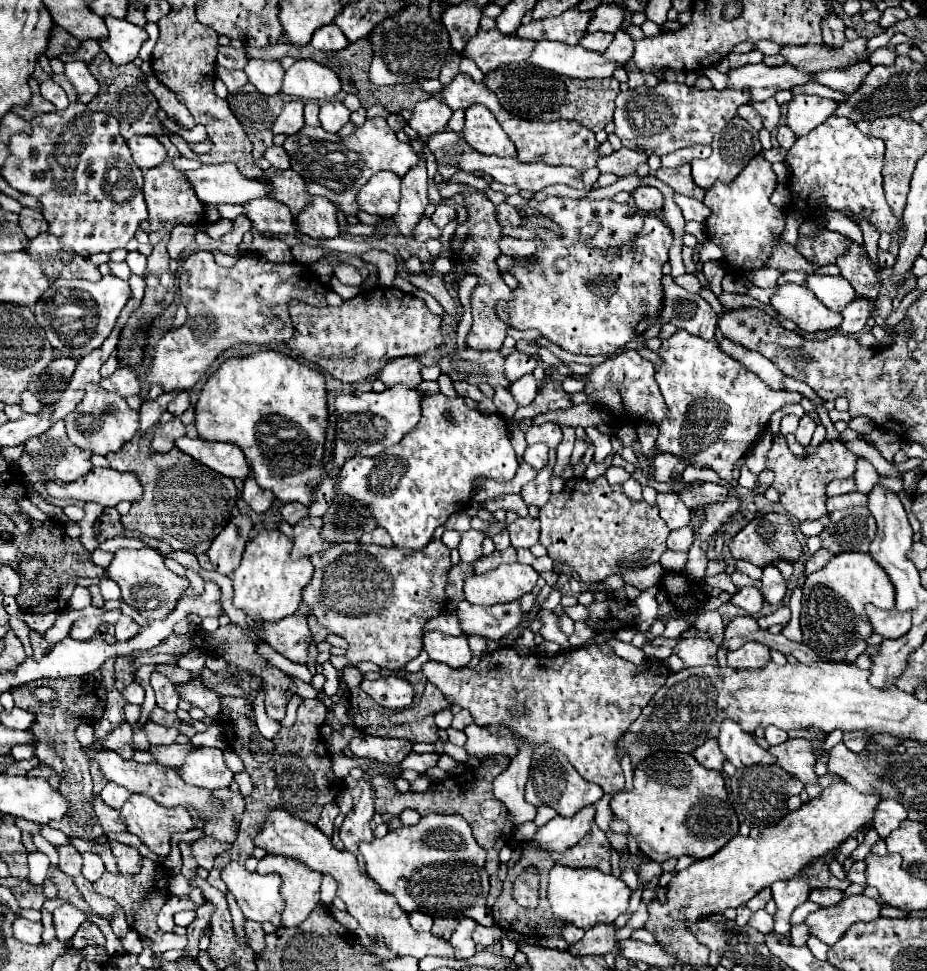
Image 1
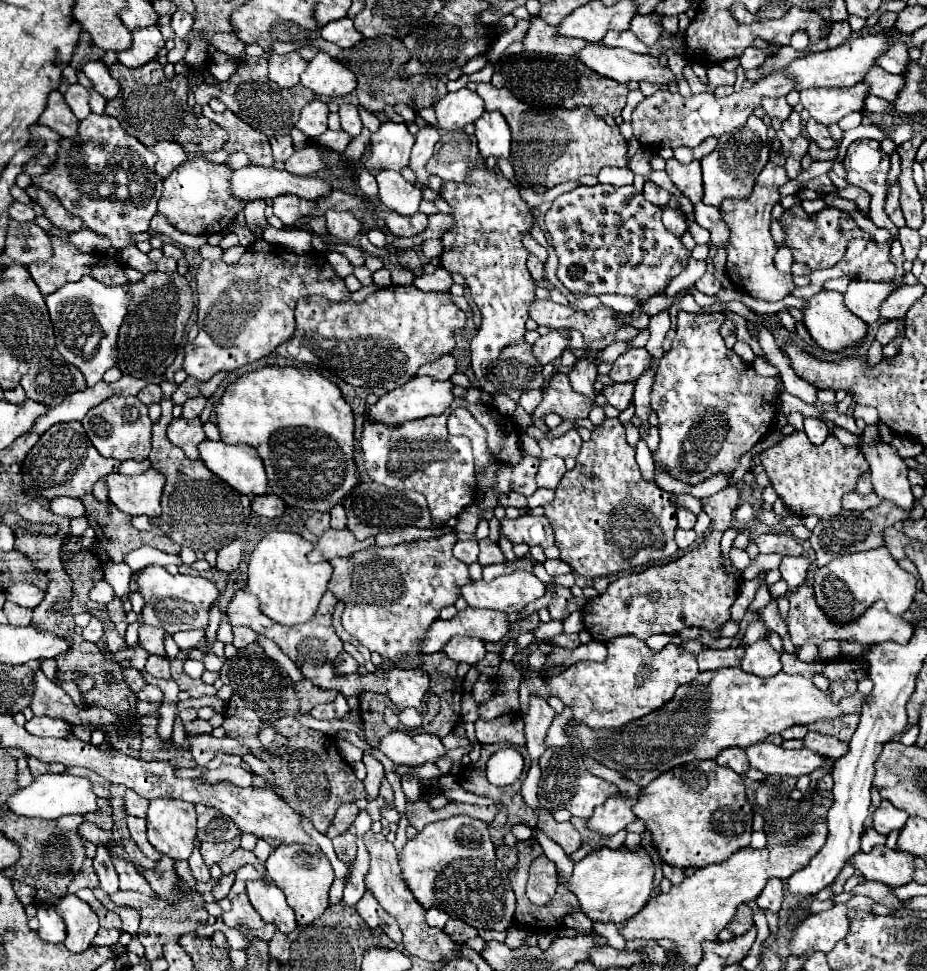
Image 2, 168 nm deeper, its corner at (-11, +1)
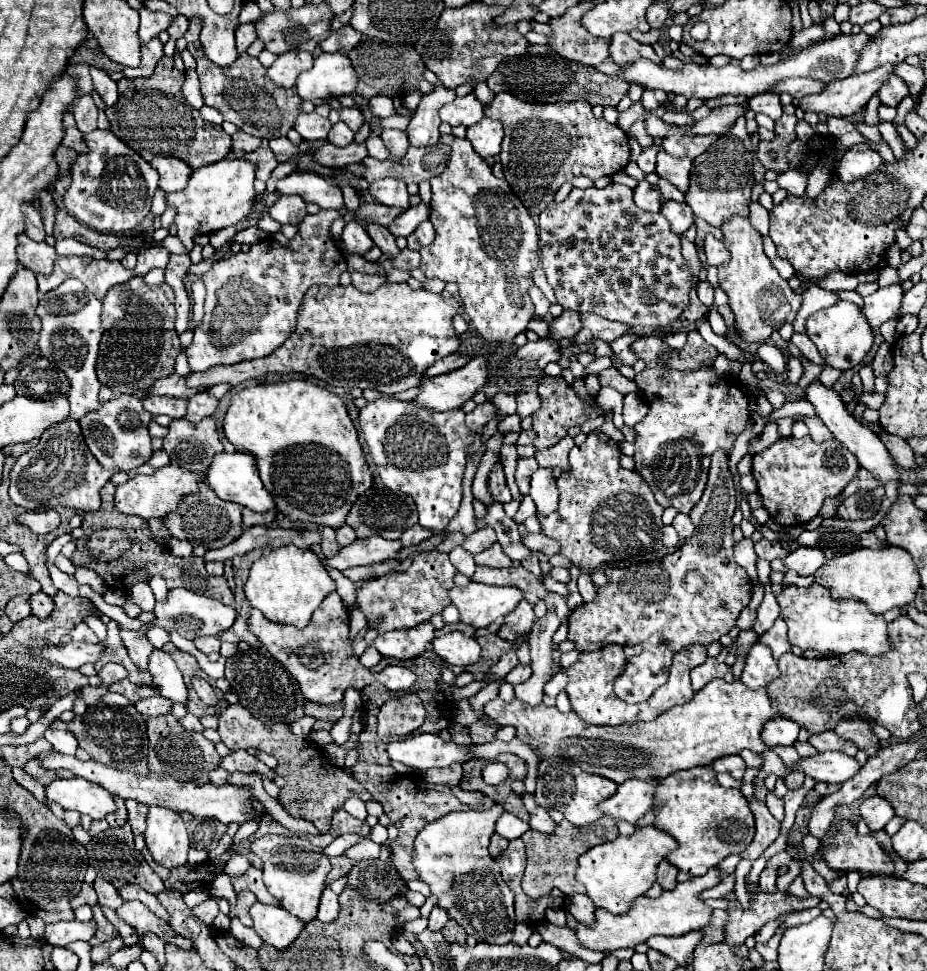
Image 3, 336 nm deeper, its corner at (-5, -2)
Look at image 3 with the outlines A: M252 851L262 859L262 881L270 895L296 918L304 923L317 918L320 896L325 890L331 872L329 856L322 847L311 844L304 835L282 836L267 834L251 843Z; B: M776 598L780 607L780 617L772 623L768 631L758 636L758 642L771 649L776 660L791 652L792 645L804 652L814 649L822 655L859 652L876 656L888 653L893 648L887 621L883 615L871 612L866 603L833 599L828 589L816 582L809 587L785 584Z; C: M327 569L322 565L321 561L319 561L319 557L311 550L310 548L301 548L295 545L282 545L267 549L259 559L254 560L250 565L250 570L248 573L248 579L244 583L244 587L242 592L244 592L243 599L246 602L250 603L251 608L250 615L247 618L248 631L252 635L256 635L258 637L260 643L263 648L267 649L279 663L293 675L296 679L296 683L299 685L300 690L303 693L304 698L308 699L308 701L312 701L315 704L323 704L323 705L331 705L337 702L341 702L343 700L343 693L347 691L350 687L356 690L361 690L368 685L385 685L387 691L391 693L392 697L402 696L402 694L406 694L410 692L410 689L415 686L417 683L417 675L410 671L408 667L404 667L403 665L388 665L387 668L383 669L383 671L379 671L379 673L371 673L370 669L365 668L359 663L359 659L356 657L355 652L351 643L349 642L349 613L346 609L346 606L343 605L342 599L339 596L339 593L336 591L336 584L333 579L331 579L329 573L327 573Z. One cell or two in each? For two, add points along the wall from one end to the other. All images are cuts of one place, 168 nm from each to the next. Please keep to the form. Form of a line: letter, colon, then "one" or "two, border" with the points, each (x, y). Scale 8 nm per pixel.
A: one
B: two, border (780, 616), (787, 626), (787, 639), (792, 644)
C: two, border (335, 590), (321, 601), (308, 623), (302, 628), (273, 622), (257, 608), (253, 609)

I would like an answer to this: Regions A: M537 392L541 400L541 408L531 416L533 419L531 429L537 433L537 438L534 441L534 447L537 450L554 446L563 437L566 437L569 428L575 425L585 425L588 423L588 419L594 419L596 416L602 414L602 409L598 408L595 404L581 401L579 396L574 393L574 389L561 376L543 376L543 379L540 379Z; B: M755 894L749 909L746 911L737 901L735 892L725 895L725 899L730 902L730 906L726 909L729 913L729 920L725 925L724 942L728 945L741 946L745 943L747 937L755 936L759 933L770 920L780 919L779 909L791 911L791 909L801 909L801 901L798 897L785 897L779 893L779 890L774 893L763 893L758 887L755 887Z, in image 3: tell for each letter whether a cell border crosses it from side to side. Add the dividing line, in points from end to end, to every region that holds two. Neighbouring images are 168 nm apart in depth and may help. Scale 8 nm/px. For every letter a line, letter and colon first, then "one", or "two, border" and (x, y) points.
A: one
B: one

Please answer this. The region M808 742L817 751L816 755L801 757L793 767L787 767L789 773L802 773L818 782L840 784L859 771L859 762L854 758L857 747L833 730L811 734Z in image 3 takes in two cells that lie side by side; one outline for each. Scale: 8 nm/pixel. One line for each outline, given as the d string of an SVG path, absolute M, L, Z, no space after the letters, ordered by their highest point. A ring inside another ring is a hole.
M833 730L811 734L808 742L817 752L840 751L844 755L855 756L858 751L854 744L837 736Z
M840 751L817 752L813 756L801 757L793 767L787 767L789 773L802 773L815 781L829 784L840 784L851 779L859 769L859 762L854 756Z

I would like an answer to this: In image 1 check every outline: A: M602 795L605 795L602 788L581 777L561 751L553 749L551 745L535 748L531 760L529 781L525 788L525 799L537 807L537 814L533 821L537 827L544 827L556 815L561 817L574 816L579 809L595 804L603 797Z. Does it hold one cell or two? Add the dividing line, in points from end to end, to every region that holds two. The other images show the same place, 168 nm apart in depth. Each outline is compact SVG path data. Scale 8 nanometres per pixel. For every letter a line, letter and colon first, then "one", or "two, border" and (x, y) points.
A: two, border (537, 807), (541, 804), (546, 804), (551, 806), (557, 814)

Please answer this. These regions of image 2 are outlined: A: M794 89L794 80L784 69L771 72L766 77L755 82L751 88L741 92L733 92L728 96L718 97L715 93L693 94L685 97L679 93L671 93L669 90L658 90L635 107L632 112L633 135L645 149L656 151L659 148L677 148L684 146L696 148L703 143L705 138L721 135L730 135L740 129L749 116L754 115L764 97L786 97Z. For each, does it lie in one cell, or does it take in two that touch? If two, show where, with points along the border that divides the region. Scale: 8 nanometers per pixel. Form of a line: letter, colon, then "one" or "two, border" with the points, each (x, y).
A: one

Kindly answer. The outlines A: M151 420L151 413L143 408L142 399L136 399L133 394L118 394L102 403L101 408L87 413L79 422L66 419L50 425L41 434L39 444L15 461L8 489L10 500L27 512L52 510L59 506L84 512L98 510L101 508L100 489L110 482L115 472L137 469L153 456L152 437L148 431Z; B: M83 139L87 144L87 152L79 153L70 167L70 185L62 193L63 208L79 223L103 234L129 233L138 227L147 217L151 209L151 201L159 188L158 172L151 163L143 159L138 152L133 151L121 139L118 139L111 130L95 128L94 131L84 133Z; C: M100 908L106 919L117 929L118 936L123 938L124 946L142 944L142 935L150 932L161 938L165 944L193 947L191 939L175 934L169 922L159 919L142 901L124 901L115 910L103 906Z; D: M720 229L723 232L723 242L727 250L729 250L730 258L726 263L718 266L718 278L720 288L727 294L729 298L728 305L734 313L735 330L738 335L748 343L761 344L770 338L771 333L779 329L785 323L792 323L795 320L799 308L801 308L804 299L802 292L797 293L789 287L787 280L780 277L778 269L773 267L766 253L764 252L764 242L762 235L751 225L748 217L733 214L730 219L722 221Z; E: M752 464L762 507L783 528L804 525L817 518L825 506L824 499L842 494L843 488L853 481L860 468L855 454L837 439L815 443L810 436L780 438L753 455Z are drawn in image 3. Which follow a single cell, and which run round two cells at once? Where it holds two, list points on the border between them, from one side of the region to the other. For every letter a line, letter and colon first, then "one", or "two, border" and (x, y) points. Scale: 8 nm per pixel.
A: two, border (78, 422), (84, 442), (94, 458), (103, 467), (115, 471)
B: one
C: two, border (115, 910), (115, 913), (136, 931), (138, 943)
D: one
E: one

